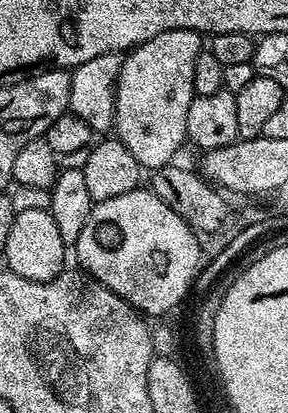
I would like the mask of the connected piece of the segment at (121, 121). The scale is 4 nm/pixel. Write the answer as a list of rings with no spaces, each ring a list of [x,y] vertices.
[[[175,29],[151,37],[122,58],[115,93],[113,125],[121,140],[142,169],[158,169],[177,159],[177,150],[186,146],[187,109],[193,100],[195,57],[203,49],[202,36],[191,29]]]

